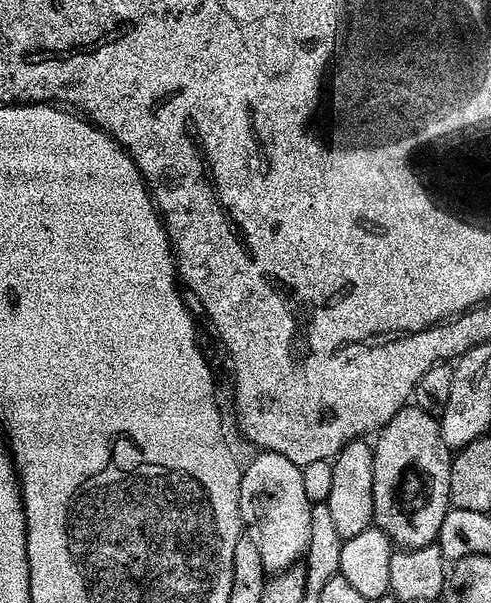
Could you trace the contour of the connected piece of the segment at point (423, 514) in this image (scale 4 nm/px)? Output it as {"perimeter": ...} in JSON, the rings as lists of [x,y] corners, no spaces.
{"perimeter":[[[414,404],[402,407],[375,435],[373,452],[373,514],[375,529],[388,537],[388,541],[405,550],[417,550],[435,543],[442,528],[442,520],[450,509],[450,468],[453,451],[442,438],[437,415],[427,414]]]}

